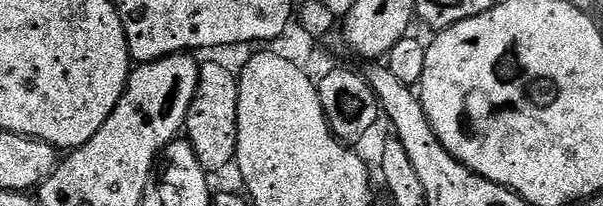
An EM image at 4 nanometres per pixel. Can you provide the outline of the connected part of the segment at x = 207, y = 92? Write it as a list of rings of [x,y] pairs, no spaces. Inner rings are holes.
[[[202,61],[198,67],[198,86],[192,107],[186,116],[185,140],[196,151],[207,174],[215,175],[221,169],[235,164],[238,155],[238,104],[240,91],[235,70],[218,61]]]

